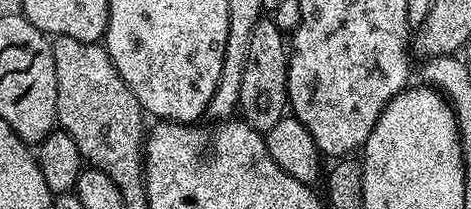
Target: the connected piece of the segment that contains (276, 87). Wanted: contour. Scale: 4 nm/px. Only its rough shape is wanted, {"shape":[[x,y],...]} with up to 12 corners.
{"shape":[[255,23],[239,113],[271,131],[289,109],[287,37]]}

